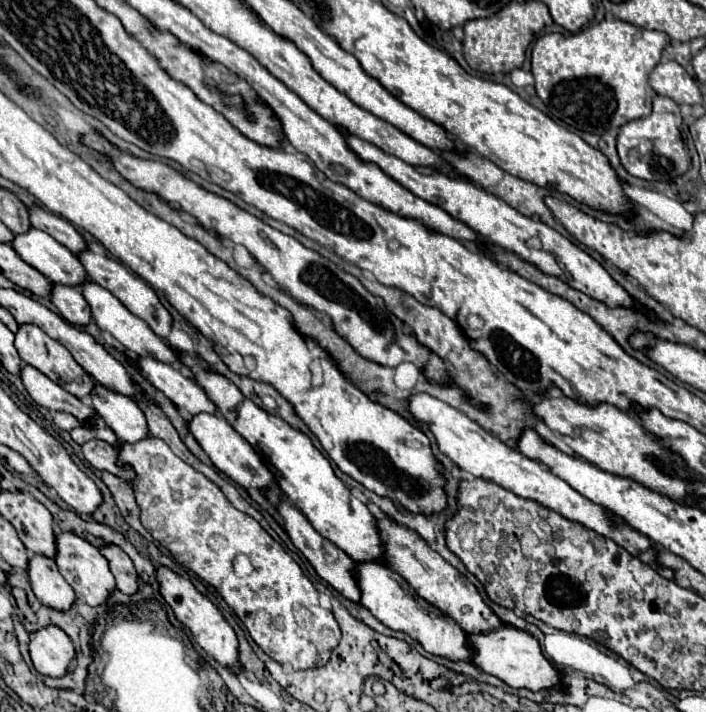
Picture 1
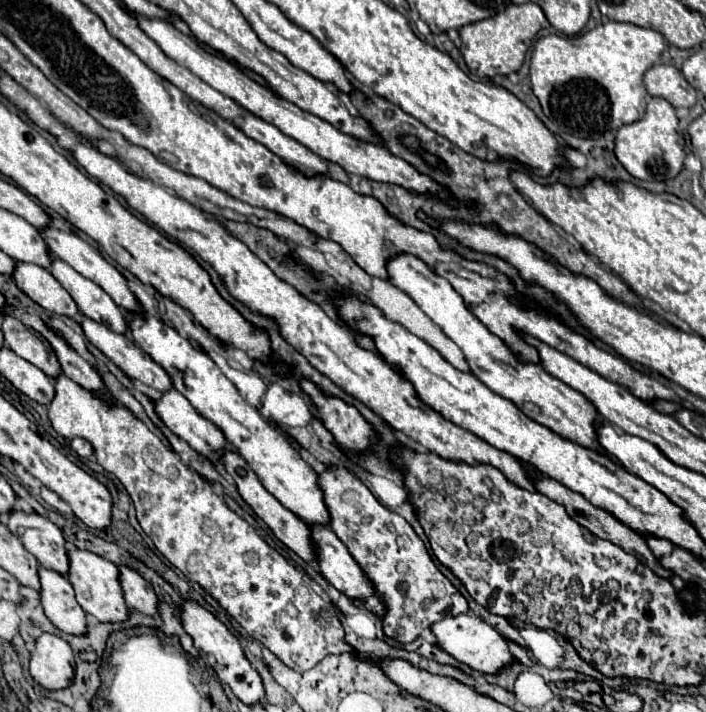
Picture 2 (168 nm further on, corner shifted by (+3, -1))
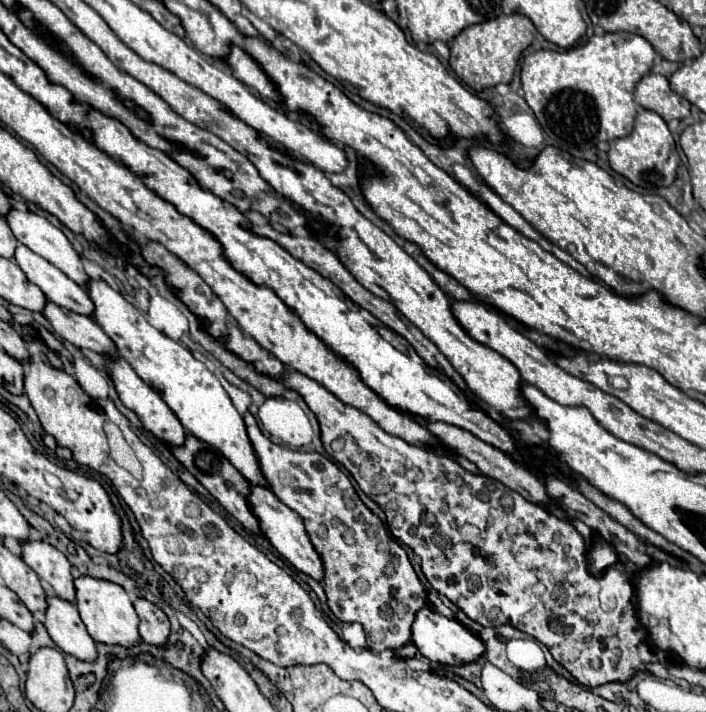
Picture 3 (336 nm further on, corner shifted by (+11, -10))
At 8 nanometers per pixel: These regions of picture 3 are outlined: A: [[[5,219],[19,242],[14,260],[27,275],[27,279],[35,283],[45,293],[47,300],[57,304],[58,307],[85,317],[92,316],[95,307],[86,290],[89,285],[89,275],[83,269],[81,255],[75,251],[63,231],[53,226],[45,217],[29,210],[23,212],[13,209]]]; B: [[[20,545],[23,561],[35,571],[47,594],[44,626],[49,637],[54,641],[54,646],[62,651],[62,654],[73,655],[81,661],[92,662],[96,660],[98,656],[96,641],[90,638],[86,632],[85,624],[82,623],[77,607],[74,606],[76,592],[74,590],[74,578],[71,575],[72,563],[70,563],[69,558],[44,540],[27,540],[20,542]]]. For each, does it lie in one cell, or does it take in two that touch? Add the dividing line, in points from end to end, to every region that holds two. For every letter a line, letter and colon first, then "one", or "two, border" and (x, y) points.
A: two, border (19, 244), (28, 246), (85, 288)
B: two, border (47, 595), (54, 594), (73, 602)

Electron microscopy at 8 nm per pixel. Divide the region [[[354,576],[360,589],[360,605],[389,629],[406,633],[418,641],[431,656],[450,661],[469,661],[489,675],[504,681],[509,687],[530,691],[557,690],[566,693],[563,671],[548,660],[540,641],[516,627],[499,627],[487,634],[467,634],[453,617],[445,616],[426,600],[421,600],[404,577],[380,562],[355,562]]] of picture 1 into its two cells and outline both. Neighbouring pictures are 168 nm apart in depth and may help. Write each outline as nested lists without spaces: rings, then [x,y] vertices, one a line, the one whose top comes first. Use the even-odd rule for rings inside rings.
[[[355,562],[354,576],[360,589],[360,605],[368,609],[376,620],[382,621],[389,629],[406,633],[418,641],[431,656],[442,657],[450,661],[472,662],[473,649],[466,643],[466,631],[456,624],[453,617],[445,616],[426,600],[421,600],[412,590],[404,577],[393,572],[386,564],[380,562]]]
[[[499,627],[487,634],[467,634],[466,643],[473,649],[472,662],[476,668],[504,681],[509,687],[530,691],[557,690],[566,693],[563,671],[548,660],[540,641],[516,627]]]

